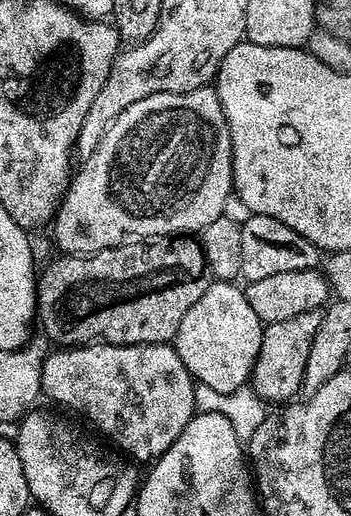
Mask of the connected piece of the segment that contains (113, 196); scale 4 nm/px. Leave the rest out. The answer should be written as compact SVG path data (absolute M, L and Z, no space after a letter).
M209 86L201 87L188 93L156 93L144 97L144 101L136 101L136 105L128 105L107 127L94 152L81 160L82 168L73 172L70 186L67 187L58 213L52 220L54 227L54 243L59 252L68 255L90 255L93 251L102 251L105 247L119 246L127 237L138 241L150 241L155 237L186 237L191 233L200 233L204 225L212 225L212 221L223 218L226 198L232 195L232 176L230 173L230 142L226 126L222 118L222 111L218 108L215 92Z

